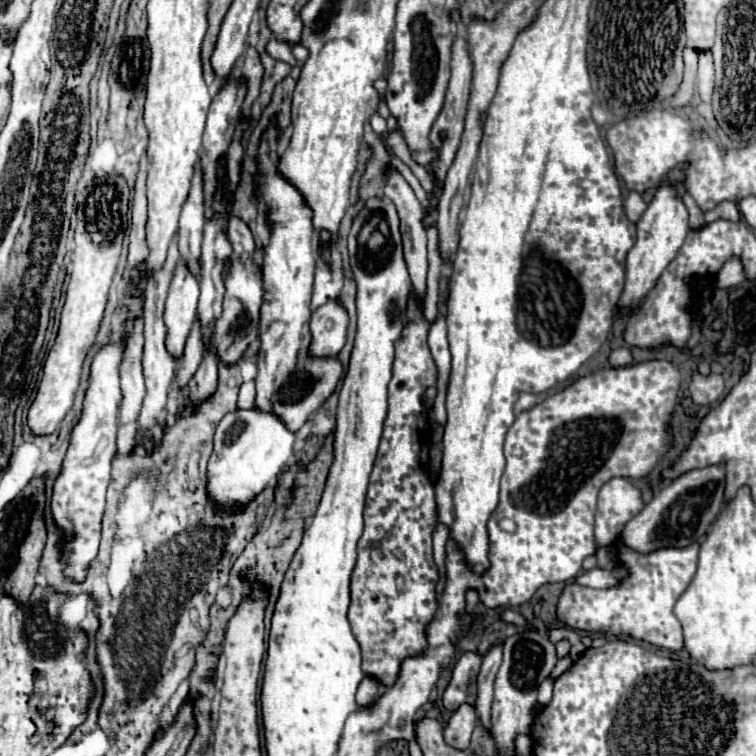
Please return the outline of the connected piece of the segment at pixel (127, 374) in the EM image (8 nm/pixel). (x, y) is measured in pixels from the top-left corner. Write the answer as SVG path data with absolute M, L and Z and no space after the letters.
M136 319L132 321L132 325L128 325L128 337L126 337L126 357L122 363L122 405L120 405L120 415L118 415L118 423L126 425L136 421L140 407L142 407L142 399L144 399L144 377L142 377L142 327L144 321Z

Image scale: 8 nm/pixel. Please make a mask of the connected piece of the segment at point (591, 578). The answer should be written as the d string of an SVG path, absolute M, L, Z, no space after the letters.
M590 569L586 573L582 573L576 583L584 585L584 587L594 587L594 589L610 589L616 587L618 581L612 577L610 571L602 571L602 569Z

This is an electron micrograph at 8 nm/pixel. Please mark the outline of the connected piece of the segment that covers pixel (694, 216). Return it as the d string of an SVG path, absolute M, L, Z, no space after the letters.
M688 193L684 195L684 203L686 203L688 211L690 211L690 227L692 227L692 229L704 227L704 225L706 225L706 223L704 223L704 213L700 211L700 207L696 205L696 201L694 201Z

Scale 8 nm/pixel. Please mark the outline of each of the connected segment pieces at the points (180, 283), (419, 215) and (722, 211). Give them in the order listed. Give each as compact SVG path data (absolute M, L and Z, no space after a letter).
M178 265L170 283L164 323L166 323L166 349L172 359L180 359L186 337L196 319L196 305L200 295L200 283L190 275L186 265Z
M392 167L386 169L386 183L384 183L384 195L394 201L398 215L400 215L400 231L404 239L404 257L408 263L410 279L412 279L412 291L416 299L424 299L426 295L426 273L428 273L428 261L426 261L426 229L424 229L424 209L418 203L412 187L406 183L406 179L394 171Z
M722 201L720 205L716 205L714 209L710 209L706 213L706 223L712 223L716 219L728 219L728 221L738 221L740 215L738 215L738 209L732 201Z

